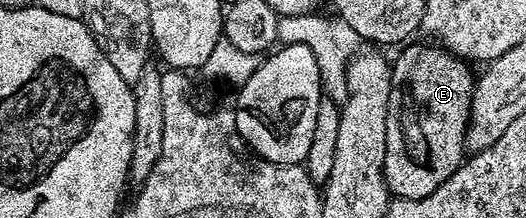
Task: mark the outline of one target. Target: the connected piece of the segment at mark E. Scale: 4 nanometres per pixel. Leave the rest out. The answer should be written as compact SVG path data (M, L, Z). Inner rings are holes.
M433 43L413 44L406 44L391 65L393 90L383 155L385 185L394 198L402 201L431 195L463 163L463 138L475 84L475 73L462 58Z

